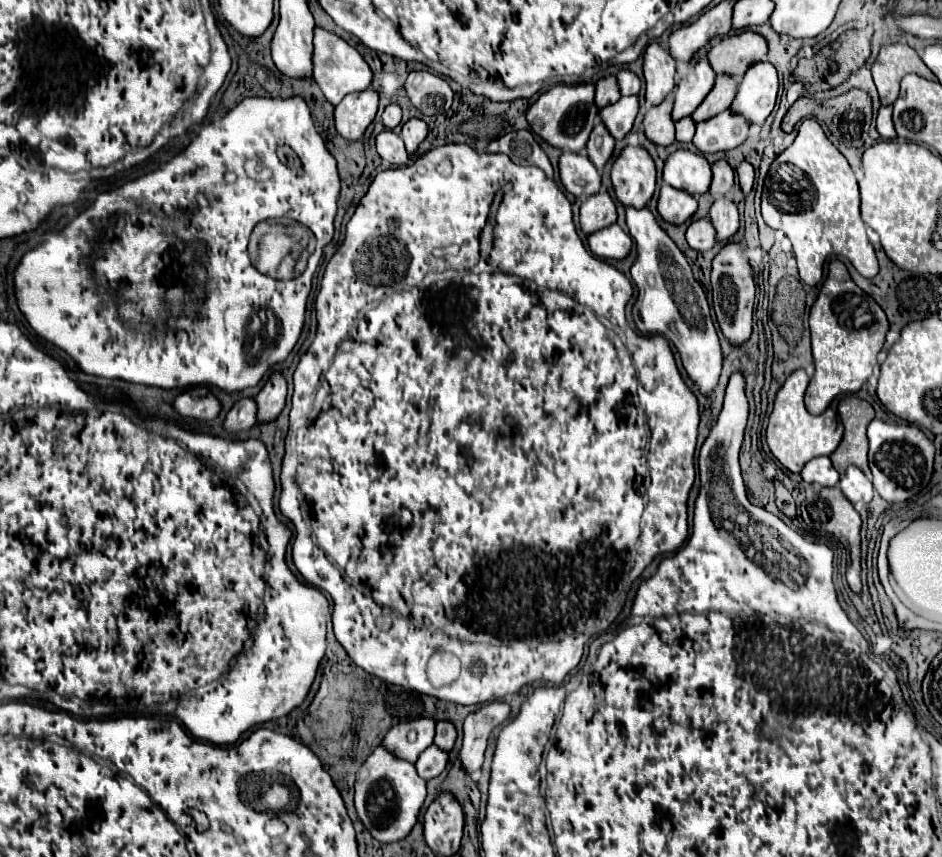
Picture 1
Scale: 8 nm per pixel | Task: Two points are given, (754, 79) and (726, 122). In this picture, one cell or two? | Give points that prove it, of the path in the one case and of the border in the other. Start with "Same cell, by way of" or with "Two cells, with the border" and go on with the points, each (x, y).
Two cells, with the border (730, 109), (734, 115), (744, 116), (745, 120), (749, 121), (751, 130)

